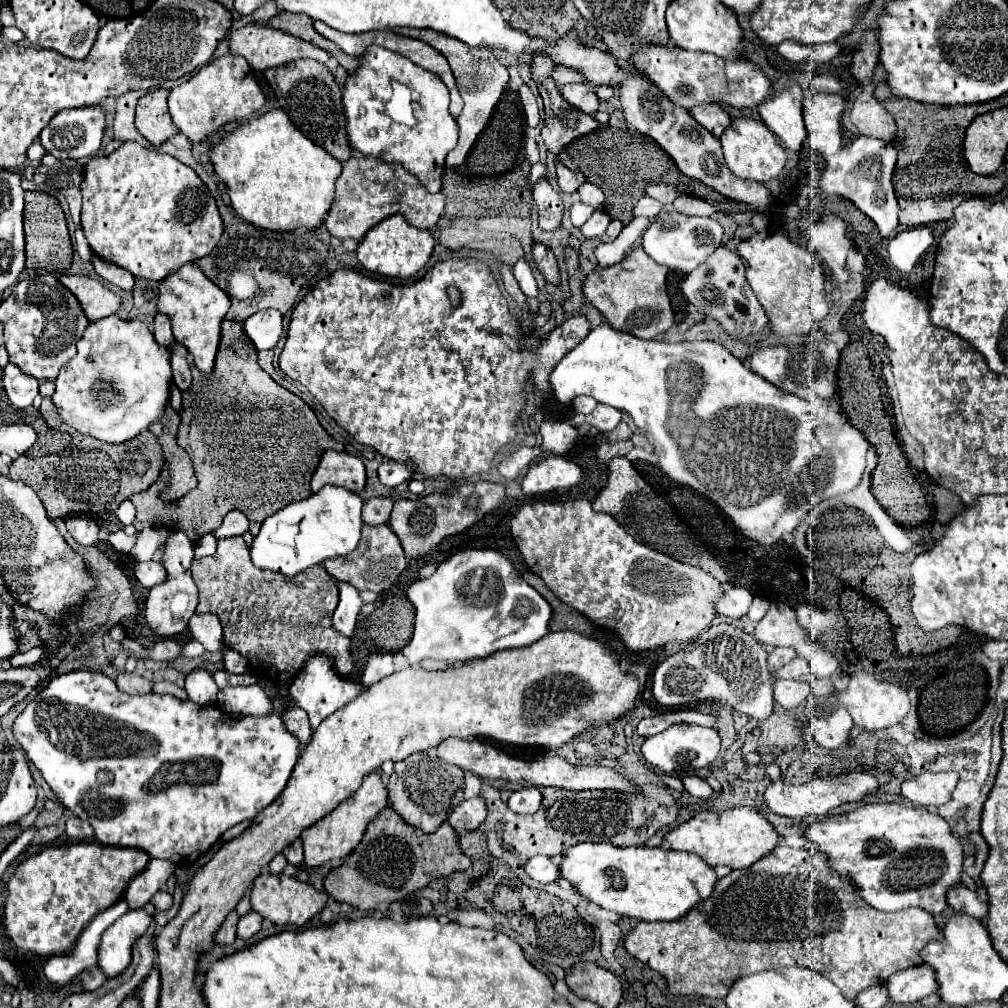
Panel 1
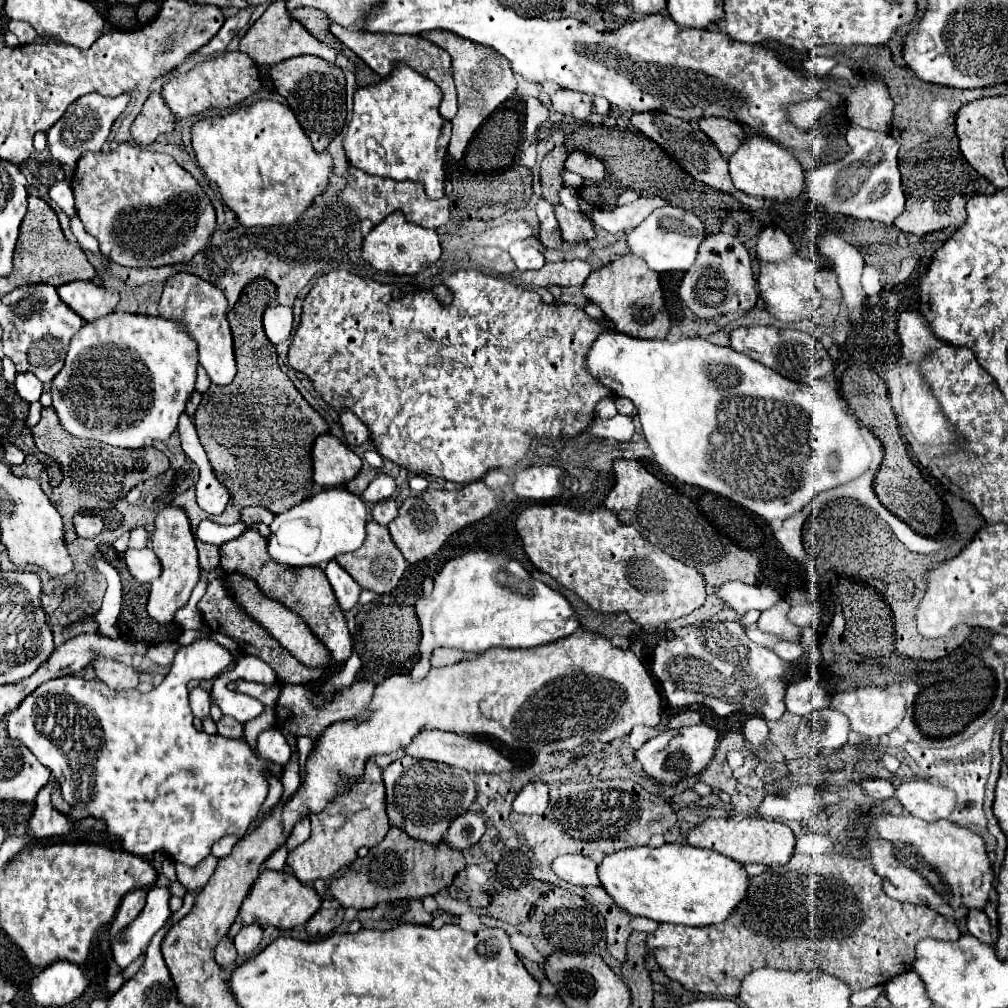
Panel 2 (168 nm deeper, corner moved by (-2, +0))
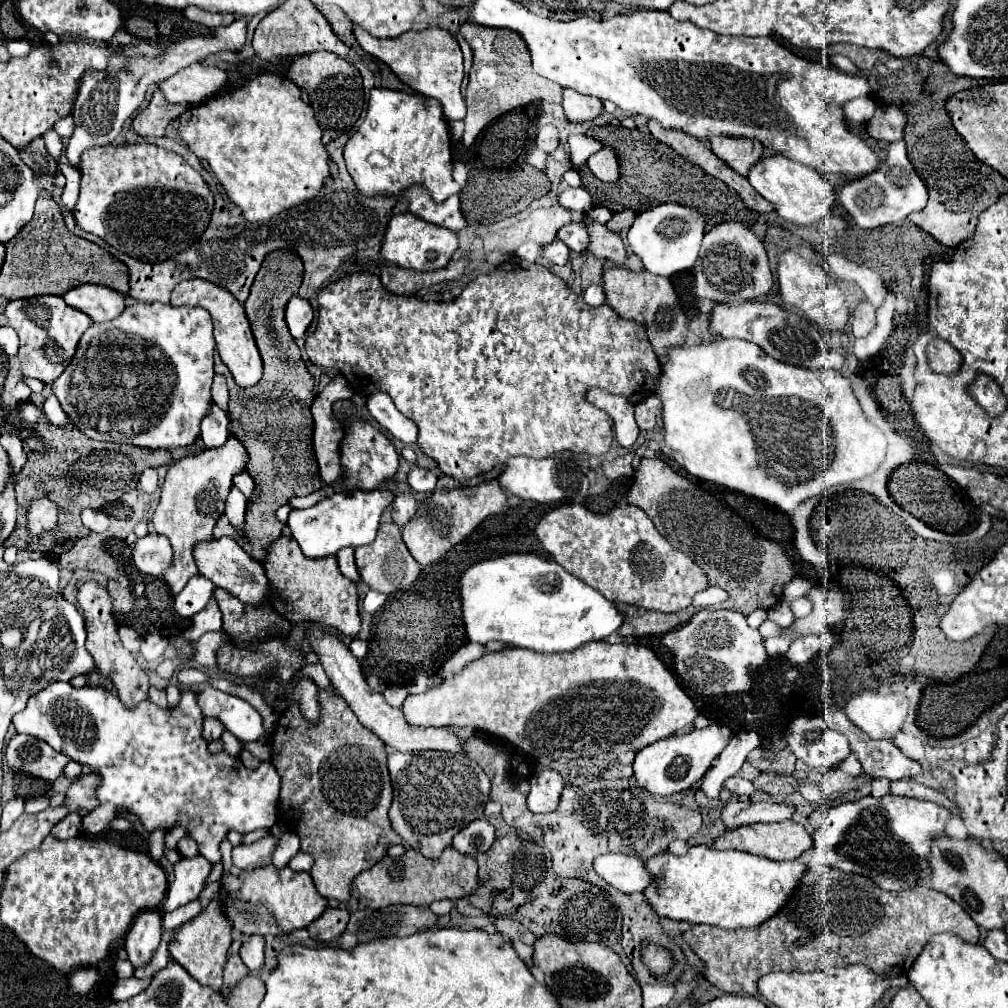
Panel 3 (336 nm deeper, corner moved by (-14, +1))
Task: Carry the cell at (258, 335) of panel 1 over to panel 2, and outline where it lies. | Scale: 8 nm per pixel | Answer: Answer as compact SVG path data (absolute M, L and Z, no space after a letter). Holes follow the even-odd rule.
M274 306L274 308L266 308L264 312L264 332L266 332L266 338L272 342L272 344L280 344L284 342L288 336L290 336L290 330L292 330L292 308L288 306Z

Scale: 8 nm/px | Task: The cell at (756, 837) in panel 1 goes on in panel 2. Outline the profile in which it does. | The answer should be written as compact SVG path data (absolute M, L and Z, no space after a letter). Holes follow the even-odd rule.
M706 818L702 824L694 826L686 834L686 842L690 846L716 850L736 862L754 862L764 866L782 866L790 860L794 850L794 834L792 830L774 820L766 818Z

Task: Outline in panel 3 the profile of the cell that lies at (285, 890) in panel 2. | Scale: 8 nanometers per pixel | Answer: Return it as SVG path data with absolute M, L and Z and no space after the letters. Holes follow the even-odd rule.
M274 865L258 867L252 871L242 871L240 877L224 873L222 875L222 911L232 927L238 929L244 939L250 935L286 935L294 929L308 927L316 917L320 917L328 901L316 891L310 873L292 871L290 867L276 869Z

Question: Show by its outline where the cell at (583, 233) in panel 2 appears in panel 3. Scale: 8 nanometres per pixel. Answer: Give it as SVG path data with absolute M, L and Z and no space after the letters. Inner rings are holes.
M584 219L582 223L588 227L588 233L590 233L590 247L588 247L588 251L598 255L598 257L602 257L602 259L610 259L616 265L624 267L626 265L626 249L622 245L620 235L608 231L604 225L594 223L590 219Z

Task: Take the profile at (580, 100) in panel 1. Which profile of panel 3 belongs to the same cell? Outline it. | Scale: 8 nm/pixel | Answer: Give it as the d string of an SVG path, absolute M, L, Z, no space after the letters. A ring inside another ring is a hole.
M564 89L564 113L566 119L572 123L584 123L592 121L602 113L602 101L592 95L582 95L572 89Z

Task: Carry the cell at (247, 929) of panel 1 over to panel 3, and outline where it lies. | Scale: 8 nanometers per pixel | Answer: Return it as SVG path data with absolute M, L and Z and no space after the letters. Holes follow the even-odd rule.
M254 935L240 947L240 959L250 971L258 971L264 965L264 937Z

